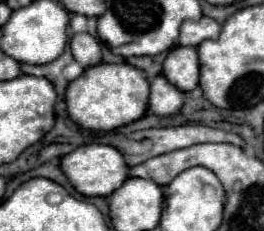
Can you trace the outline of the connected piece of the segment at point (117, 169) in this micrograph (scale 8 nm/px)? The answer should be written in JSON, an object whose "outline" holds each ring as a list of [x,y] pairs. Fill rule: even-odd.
{"outline":[[[86,144],[76,148],[74,152],[66,154],[60,164],[62,172],[70,180],[70,184],[84,196],[108,196],[112,194],[126,178],[128,178],[128,166],[122,158],[122,154],[108,144]]]}

